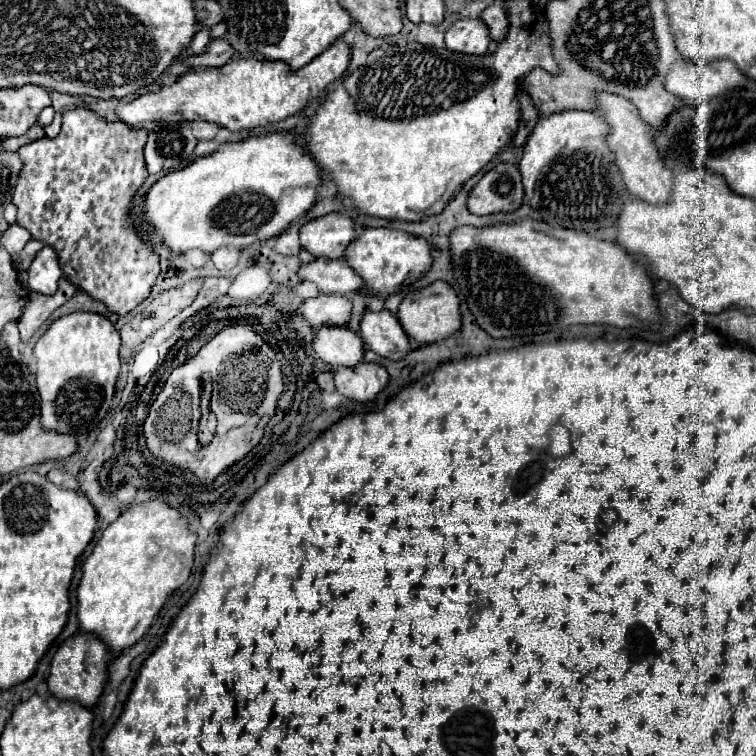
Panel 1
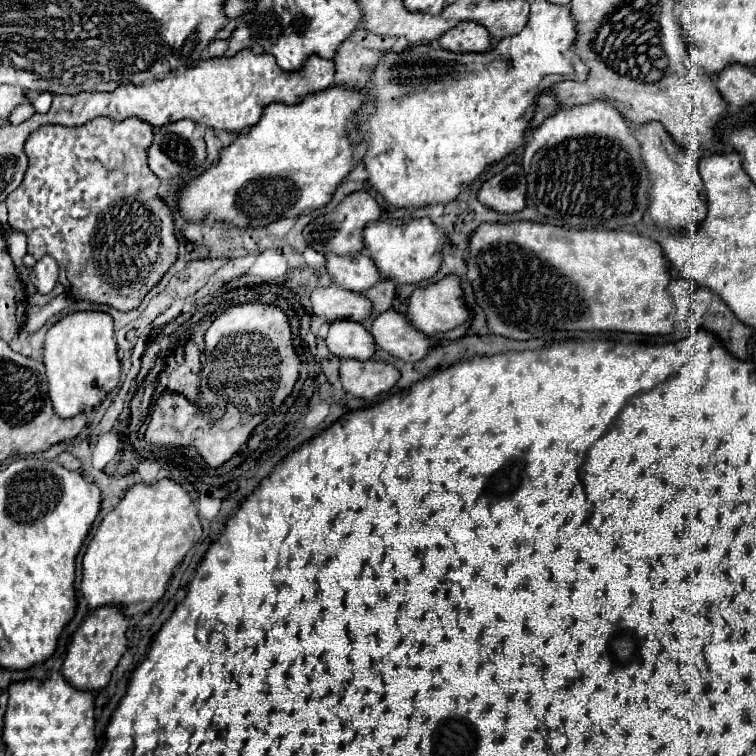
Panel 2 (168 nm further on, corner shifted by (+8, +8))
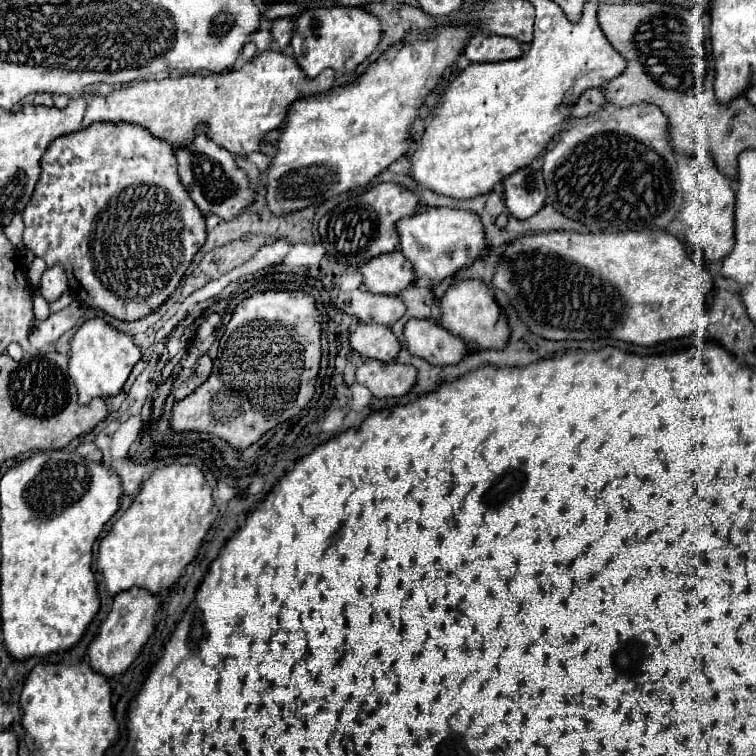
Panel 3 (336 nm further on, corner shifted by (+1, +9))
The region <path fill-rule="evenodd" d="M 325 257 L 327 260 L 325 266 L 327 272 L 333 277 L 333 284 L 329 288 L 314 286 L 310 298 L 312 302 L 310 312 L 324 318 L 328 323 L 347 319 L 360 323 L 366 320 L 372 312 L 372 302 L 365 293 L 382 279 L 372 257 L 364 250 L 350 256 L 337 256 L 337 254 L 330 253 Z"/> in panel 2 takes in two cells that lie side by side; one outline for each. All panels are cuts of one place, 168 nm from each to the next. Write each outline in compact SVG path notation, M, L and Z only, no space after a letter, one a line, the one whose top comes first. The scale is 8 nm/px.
M364 250L350 256L337 256L330 253L325 257L327 272L332 275L333 283L340 288L366 293L382 279L372 257Z
M334 283L329 288L314 286L310 300L310 312L328 323L347 319L360 323L372 312L372 302L365 293L351 292Z

